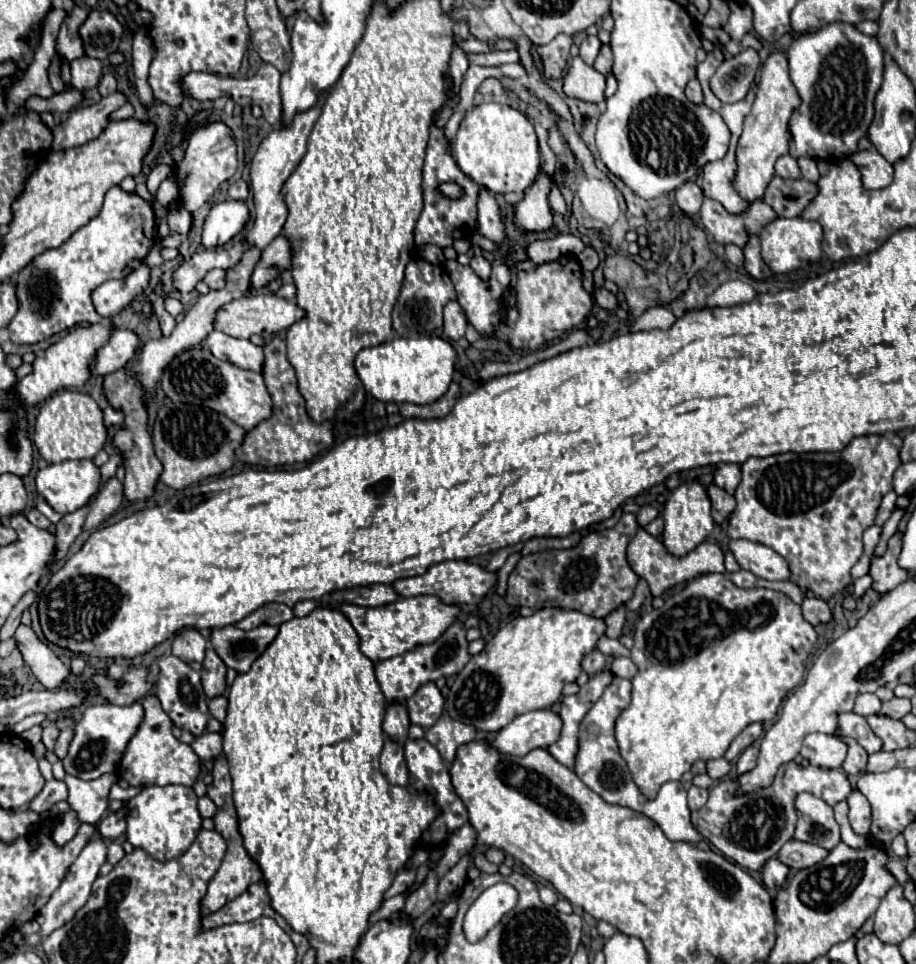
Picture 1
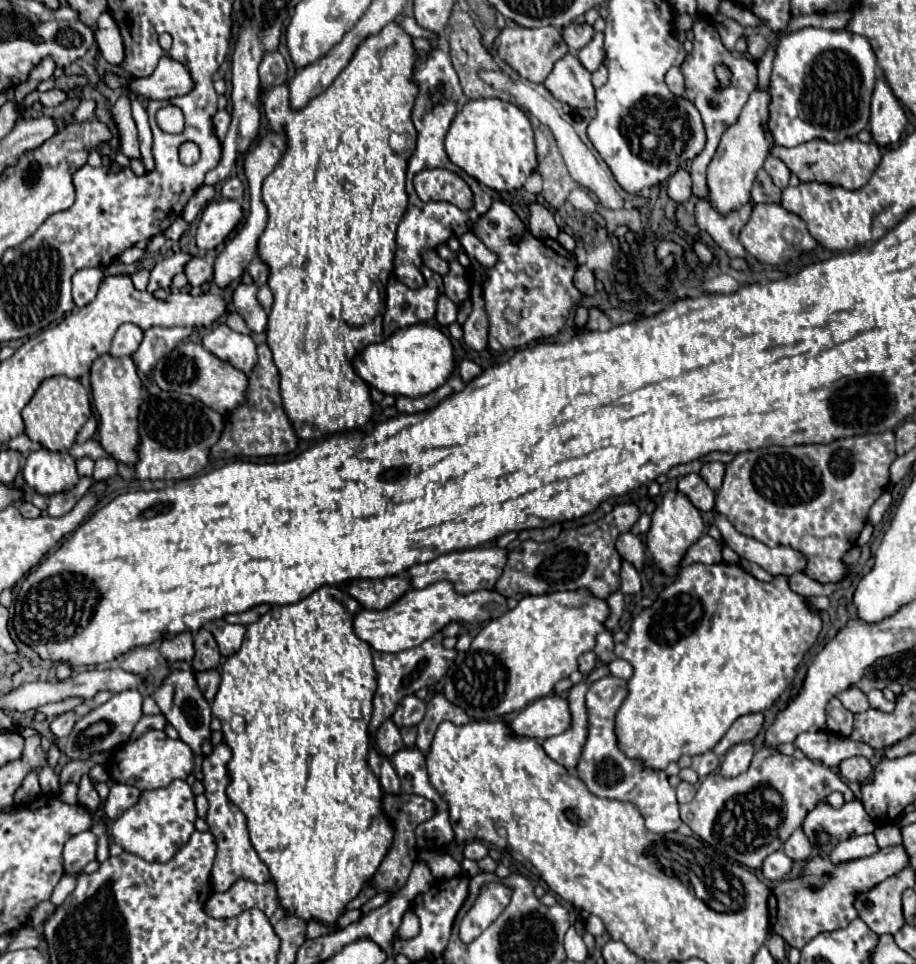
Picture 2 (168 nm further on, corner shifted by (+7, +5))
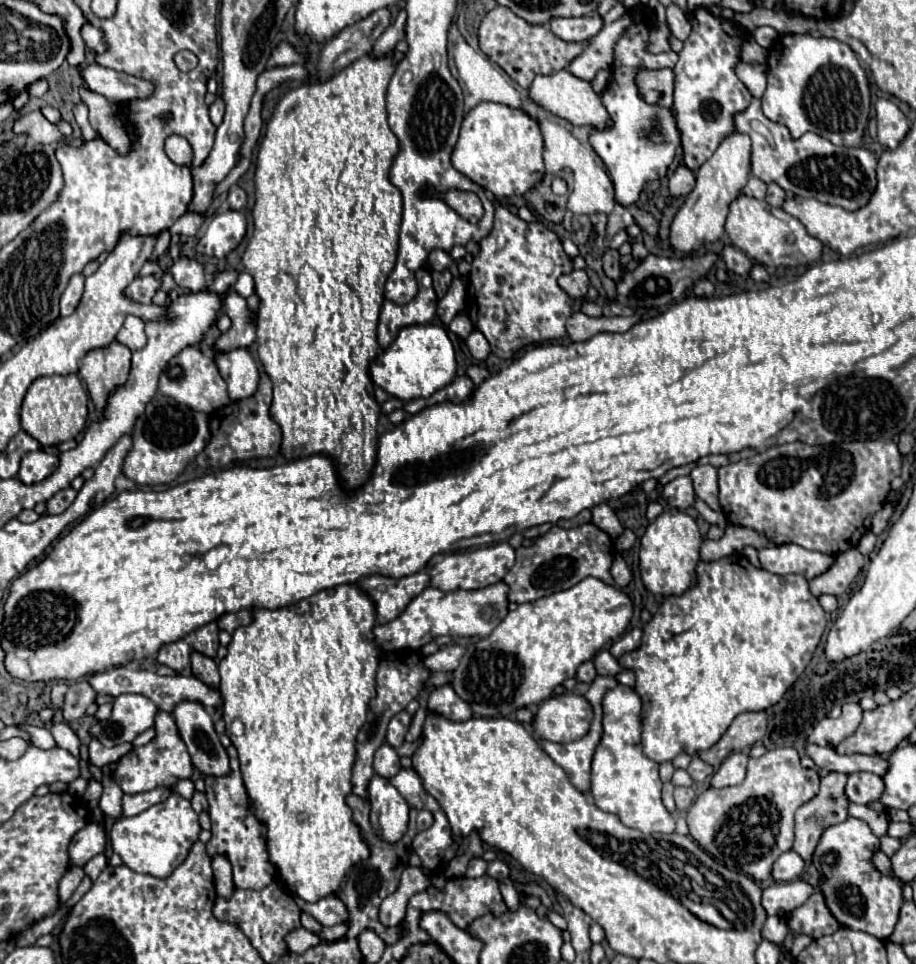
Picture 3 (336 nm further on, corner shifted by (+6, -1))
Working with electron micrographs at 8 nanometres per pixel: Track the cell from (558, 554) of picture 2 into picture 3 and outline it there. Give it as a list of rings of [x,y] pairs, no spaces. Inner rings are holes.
[[[593,523],[575,527],[575,529],[561,529],[553,527],[547,535],[539,537],[529,547],[517,549],[517,561],[507,571],[505,583],[509,585],[509,601],[511,603],[529,603],[541,597],[553,595],[557,591],[565,591],[585,577],[597,577],[607,585],[613,585],[611,565],[613,565],[615,549],[611,537]]]

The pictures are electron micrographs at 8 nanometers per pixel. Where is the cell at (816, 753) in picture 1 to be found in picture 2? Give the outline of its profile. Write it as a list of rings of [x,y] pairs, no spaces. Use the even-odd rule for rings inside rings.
[[[816,731],[816,733],[800,733],[794,741],[798,749],[812,761],[818,761],[826,767],[838,767],[844,759],[862,755],[866,759],[874,757],[874,749],[870,745],[848,741],[848,737],[836,737],[836,733]]]

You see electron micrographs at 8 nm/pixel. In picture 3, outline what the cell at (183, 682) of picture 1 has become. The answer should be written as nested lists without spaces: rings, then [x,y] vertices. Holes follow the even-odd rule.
[[[181,701],[173,709],[173,719],[179,729],[179,737],[187,745],[193,765],[203,775],[225,775],[229,773],[229,757],[225,747],[213,729],[211,715],[197,701]]]

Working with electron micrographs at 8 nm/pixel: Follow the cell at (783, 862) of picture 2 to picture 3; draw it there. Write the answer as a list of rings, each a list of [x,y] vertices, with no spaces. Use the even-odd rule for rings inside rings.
[[[785,851],[775,863],[773,863],[773,871],[771,877],[775,881],[793,881],[801,875],[805,863],[803,859],[795,853],[795,851]]]

